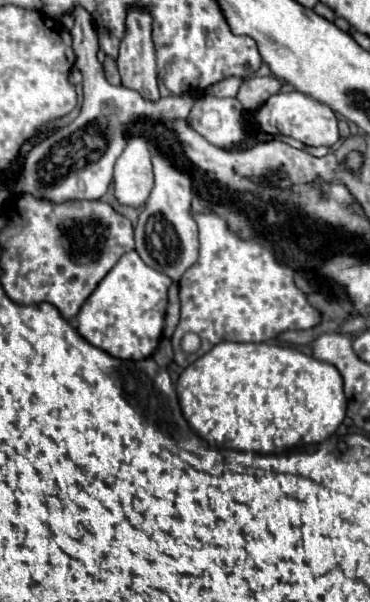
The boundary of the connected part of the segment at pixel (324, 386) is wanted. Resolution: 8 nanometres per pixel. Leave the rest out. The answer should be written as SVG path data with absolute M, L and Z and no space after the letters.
M222 341L184 369L176 391L190 427L210 445L236 451L280 453L300 443L320 443L330 437L346 417L346 397L338 369L286 344Z

